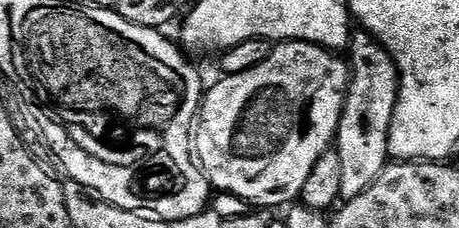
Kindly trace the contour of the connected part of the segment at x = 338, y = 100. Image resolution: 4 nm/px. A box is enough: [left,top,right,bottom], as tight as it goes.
[195,41,351,207]

